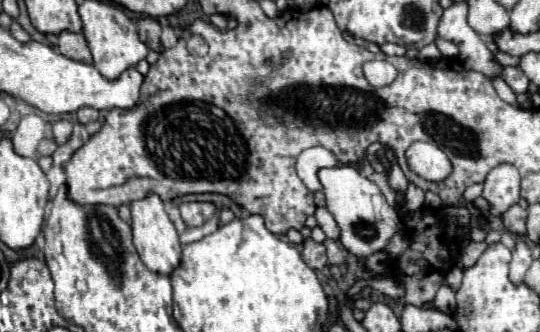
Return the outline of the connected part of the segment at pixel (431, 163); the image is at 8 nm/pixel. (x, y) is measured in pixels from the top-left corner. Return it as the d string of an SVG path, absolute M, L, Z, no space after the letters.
M422 141L412 143L410 149L406 151L406 159L408 159L408 167L428 181L446 179L452 171L448 157L432 143L422 143Z

